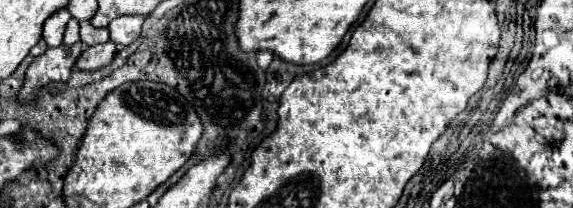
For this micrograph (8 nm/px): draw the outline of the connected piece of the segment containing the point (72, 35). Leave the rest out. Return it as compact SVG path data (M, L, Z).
M70 18L70 22L66 24L66 30L64 30L64 38L62 38L62 44L64 46L72 46L76 42L80 42L80 34L78 34L78 22L74 18Z

